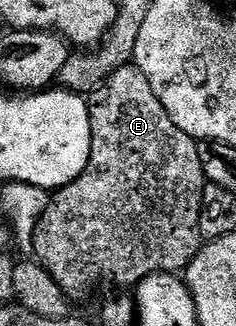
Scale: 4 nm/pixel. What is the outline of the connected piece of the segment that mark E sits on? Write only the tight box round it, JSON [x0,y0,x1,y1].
[33,65,203,300]

